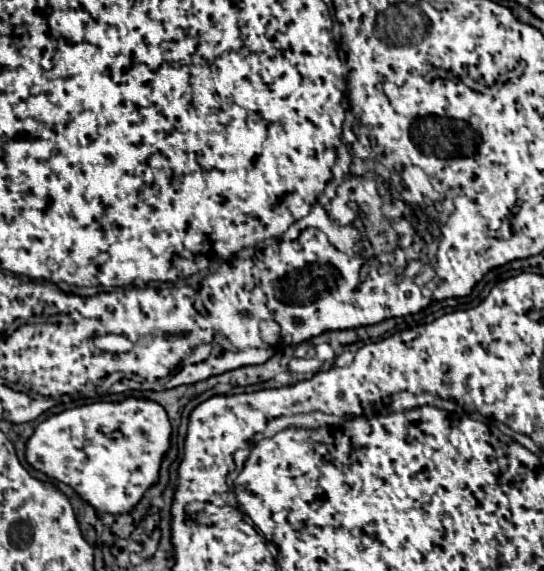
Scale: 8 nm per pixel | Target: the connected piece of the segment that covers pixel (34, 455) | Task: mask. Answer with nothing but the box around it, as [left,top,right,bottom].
[25,398,171,514]

